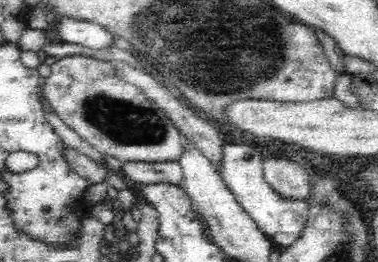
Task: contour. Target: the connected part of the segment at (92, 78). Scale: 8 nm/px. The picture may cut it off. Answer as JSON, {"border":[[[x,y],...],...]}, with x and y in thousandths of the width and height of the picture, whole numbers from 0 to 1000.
{"border":[[[222,210],[153,221],[135,248],[135,286],[114,313],[111,370],[127,416],[148,431],[190,496],[270,588],[333,622],[474,618],[503,542],[479,511],[447,443],[360,321],[317,305],[310,260],[286,229]]]}

